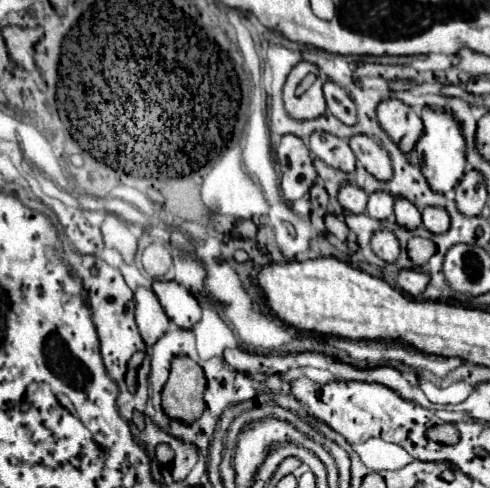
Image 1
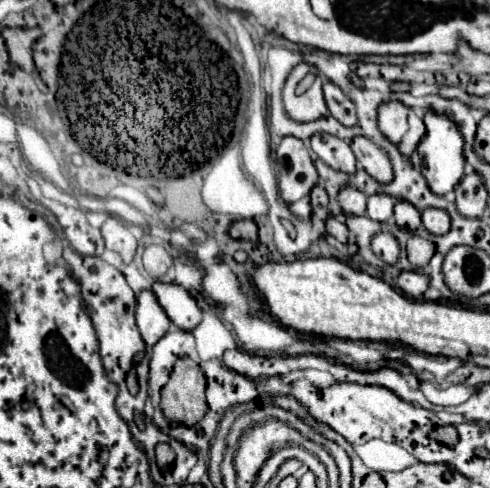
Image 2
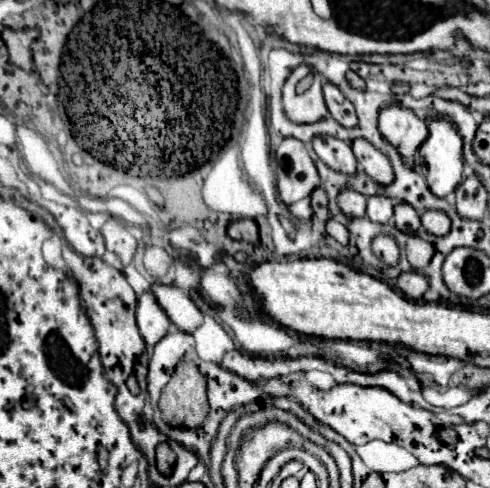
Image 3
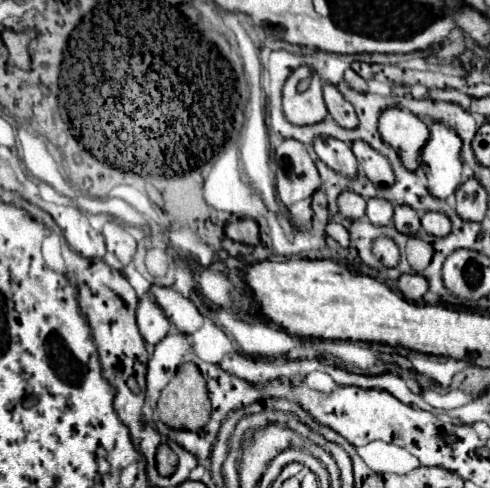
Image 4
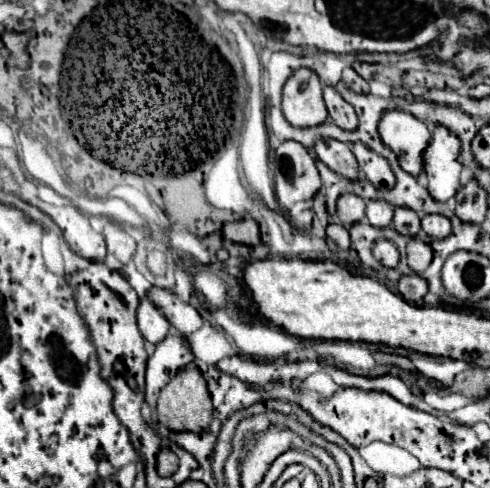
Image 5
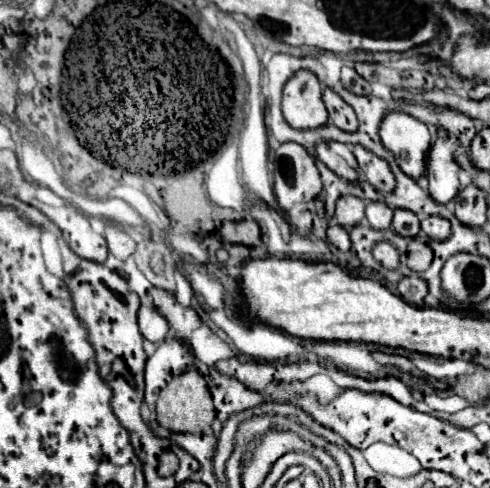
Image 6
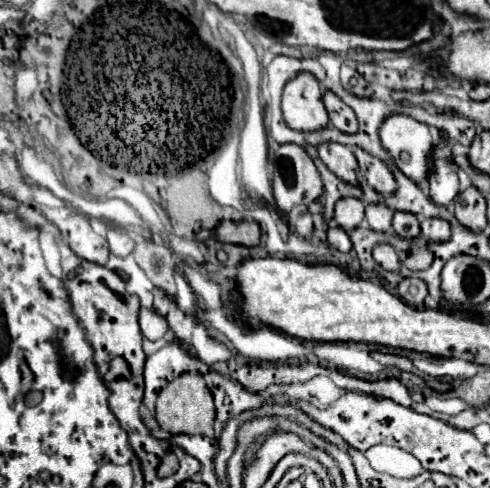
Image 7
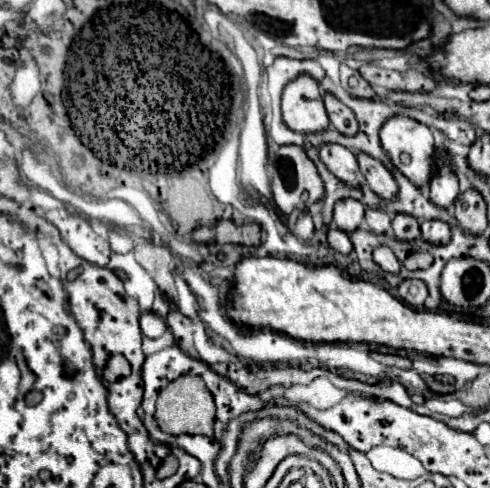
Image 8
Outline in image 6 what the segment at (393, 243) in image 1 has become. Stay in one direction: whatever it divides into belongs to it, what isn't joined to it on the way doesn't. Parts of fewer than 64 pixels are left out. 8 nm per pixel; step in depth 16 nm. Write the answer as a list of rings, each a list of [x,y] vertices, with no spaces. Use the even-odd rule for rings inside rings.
[[[380,242],[374,248],[374,258],[386,268],[386,270],[398,270],[398,252],[394,250],[394,246],[390,246],[388,242]]]

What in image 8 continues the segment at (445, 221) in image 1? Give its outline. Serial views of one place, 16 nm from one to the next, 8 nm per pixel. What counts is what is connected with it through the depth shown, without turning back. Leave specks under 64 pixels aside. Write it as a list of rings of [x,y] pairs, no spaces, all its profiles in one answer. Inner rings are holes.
[[[426,220],[420,224],[422,238],[430,244],[448,244],[450,240],[450,228],[446,222],[440,220]]]

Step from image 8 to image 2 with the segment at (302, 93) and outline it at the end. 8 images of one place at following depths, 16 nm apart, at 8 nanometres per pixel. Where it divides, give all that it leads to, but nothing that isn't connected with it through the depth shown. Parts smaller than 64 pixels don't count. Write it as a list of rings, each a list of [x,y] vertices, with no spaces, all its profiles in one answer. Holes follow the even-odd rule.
[[[298,64],[284,86],[284,110],[286,114],[294,120],[294,122],[312,122],[318,118],[324,118],[328,114],[324,96],[322,96],[322,76],[318,74],[318,70],[310,64]],[[308,76],[314,76],[314,82],[308,90],[304,90],[302,94],[296,94],[298,84]]]

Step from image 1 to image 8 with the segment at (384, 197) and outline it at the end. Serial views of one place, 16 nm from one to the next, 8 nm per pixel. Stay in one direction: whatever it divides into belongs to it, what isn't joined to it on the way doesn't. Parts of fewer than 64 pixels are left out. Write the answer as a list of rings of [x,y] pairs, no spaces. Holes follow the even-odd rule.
[[[366,208],[366,228],[370,232],[376,234],[384,234],[390,232],[390,212],[386,212],[384,208]]]

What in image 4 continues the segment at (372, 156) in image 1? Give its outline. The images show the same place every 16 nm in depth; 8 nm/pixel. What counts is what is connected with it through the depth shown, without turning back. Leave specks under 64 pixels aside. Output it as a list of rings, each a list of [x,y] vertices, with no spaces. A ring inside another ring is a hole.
[[[354,142],[352,152],[360,164],[360,170],[376,184],[376,186],[392,186],[394,172],[390,168],[390,162],[378,154],[374,148],[370,148],[364,142]]]

